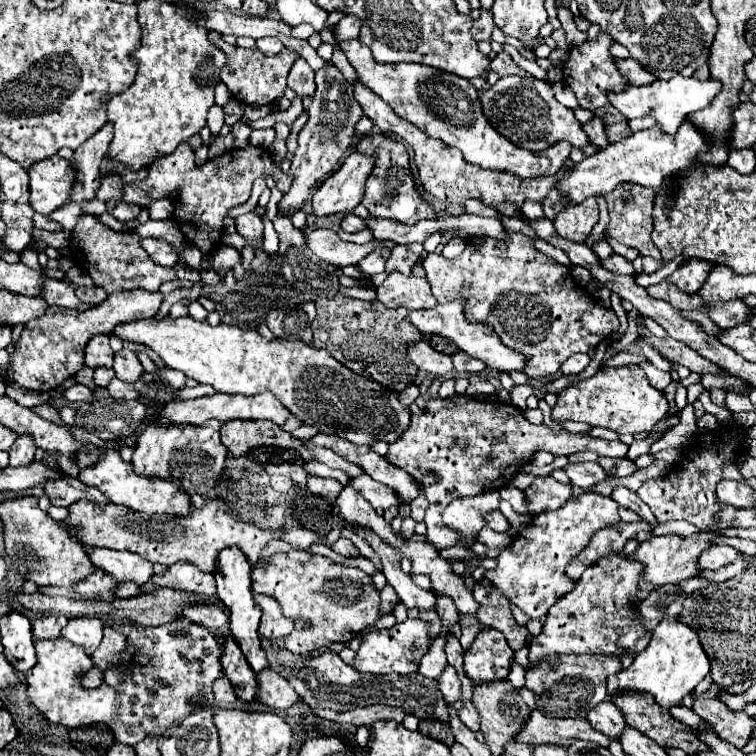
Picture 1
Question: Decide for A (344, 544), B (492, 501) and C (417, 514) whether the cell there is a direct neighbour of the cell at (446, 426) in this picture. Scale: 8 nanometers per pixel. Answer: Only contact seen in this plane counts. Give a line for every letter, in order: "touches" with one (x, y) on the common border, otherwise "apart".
A: apart
B: touches (454, 500)
C: touches (428, 506)

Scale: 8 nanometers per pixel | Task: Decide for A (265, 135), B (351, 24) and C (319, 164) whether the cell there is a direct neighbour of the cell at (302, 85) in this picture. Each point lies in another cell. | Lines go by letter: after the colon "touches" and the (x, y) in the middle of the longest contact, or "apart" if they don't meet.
A: apart
B: apart
C: touches (315, 82)

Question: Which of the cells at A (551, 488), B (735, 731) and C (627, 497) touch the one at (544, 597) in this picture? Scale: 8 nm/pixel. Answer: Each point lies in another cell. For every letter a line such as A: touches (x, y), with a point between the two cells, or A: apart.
A: touches (553, 509)
B: apart
C: touches (615, 501)

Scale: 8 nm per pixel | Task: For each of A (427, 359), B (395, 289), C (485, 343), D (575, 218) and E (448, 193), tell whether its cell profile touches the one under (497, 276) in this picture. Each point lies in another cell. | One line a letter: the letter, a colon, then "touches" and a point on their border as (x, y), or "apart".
A: apart
B: touches (431, 290)
C: touches (489, 326)
D: apart
E: apart

